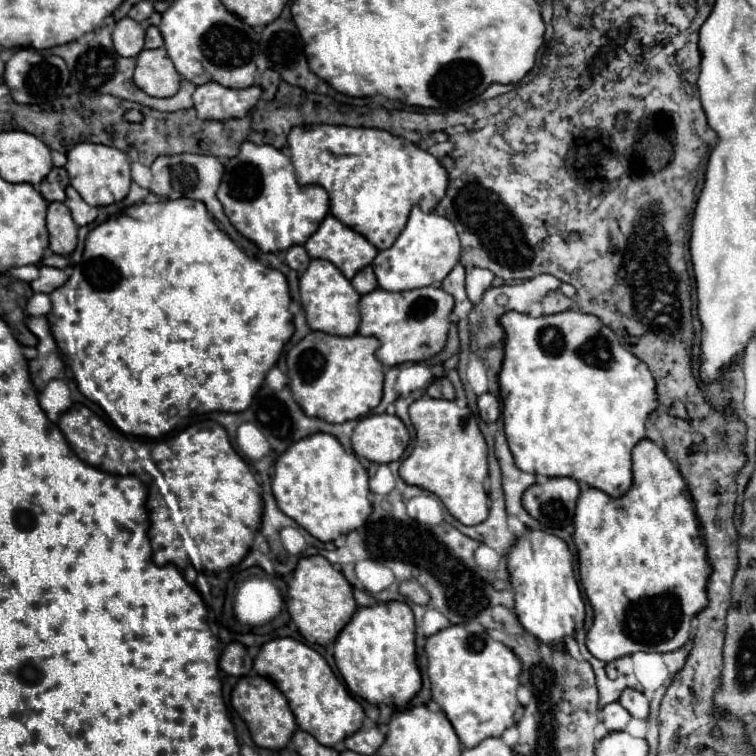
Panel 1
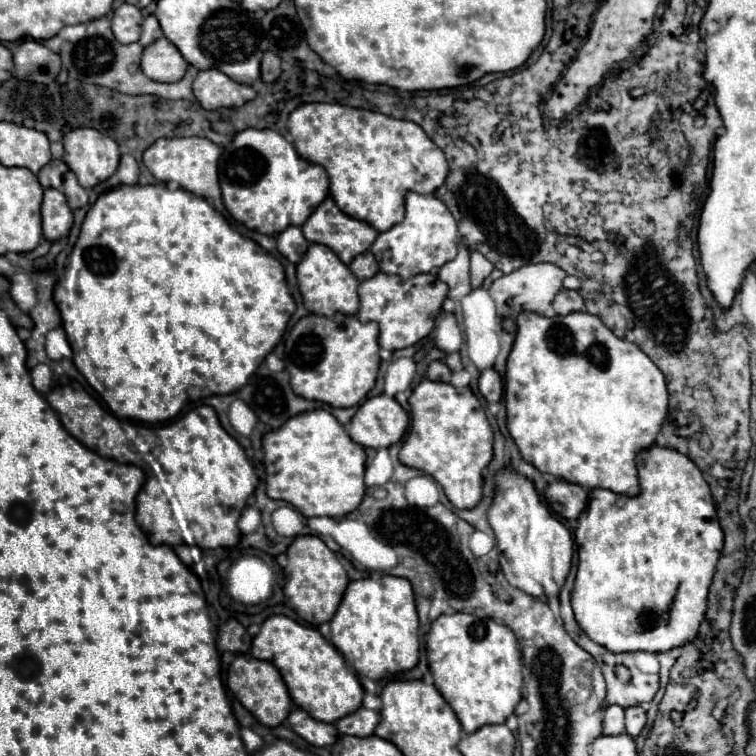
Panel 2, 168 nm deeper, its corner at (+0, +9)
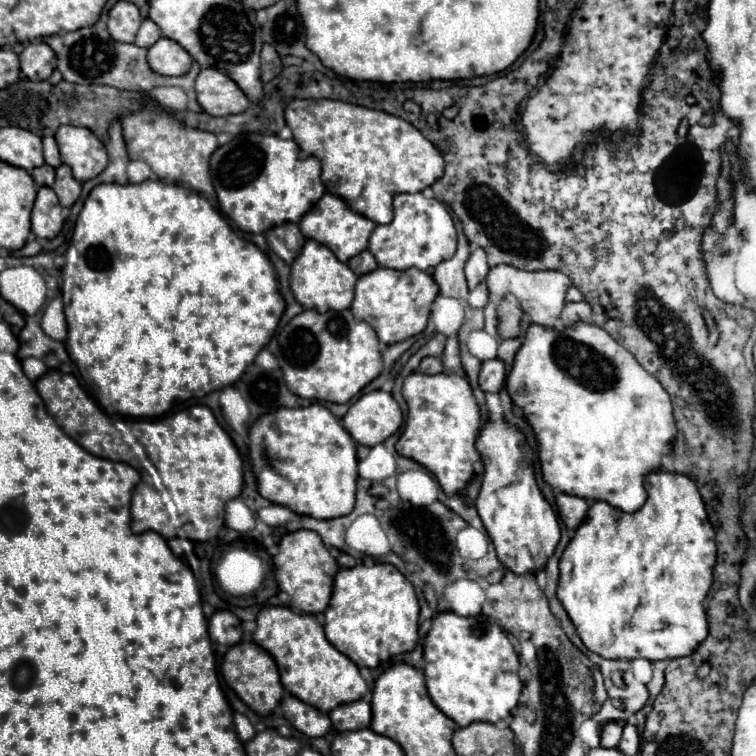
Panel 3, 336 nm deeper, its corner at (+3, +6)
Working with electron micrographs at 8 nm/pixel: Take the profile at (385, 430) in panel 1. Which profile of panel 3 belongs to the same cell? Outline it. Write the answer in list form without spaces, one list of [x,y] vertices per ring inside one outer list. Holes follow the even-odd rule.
[[[374,390],[360,396],[342,418],[342,426],[362,446],[376,446],[396,434],[402,426],[402,410],[392,394]]]

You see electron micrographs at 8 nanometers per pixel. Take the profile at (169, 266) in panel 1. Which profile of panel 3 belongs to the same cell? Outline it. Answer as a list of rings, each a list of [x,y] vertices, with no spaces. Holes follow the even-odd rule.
[[[146,180],[140,184],[98,184],[76,220],[70,246],[66,250],[66,264],[62,268],[62,300],[64,314],[68,320],[68,342],[66,350],[72,362],[78,366],[80,376],[94,390],[93,394],[100,402],[106,414],[132,416],[132,418],[160,418],[172,410],[176,402],[190,398],[204,398],[206,394],[232,386],[248,364],[254,362],[256,354],[270,342],[282,314],[286,308],[284,298],[278,294],[278,280],[274,266],[268,256],[252,242],[234,234],[228,222],[222,218],[212,204],[182,184],[166,184],[162,180]]]

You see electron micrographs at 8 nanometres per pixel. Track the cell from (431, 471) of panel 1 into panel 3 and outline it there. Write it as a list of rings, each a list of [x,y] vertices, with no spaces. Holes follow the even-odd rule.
[[[414,372],[404,380],[402,394],[407,404],[407,416],[400,440],[396,442],[396,452],[428,468],[440,482],[446,496],[458,496],[462,490],[466,490],[466,486],[474,476],[474,462],[480,460],[480,452],[476,450],[476,440],[482,430],[482,416],[468,380],[448,374],[428,376]]]

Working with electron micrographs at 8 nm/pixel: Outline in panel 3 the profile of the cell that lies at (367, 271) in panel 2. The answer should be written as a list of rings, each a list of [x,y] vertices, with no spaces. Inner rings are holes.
[[[364,250],[358,256],[354,256],[352,260],[348,260],[348,266],[352,268],[352,272],[356,272],[356,276],[362,276],[364,272],[372,272],[378,268],[376,258],[368,250]]]

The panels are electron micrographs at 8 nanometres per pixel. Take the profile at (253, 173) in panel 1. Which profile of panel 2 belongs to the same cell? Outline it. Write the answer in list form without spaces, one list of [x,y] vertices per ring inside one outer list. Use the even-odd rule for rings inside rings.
[[[245,129],[235,135],[231,145],[223,151],[219,159],[219,181],[223,191],[225,209],[243,223],[247,229],[255,229],[265,235],[279,235],[289,225],[303,225],[303,221],[315,211],[315,205],[329,195],[329,177],[321,165],[309,163],[295,151],[283,135],[273,129]]]

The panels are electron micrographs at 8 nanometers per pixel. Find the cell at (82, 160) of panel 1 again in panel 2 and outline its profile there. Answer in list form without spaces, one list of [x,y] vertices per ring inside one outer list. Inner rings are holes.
[[[77,127],[63,137],[63,161],[77,175],[79,185],[95,187],[109,179],[119,165],[117,143],[91,127]]]

